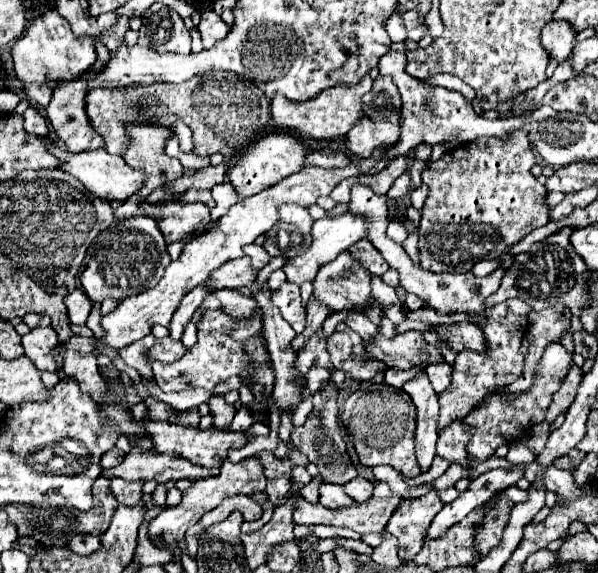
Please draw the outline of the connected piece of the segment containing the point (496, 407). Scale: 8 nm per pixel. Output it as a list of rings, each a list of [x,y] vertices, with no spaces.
[[[559,342],[549,344],[549,348],[545,348],[545,352],[539,360],[537,378],[535,378],[533,388],[529,388],[517,396],[513,396],[511,392],[495,392],[479,408],[471,410],[463,418],[463,422],[467,426],[475,428],[475,434],[465,444],[469,458],[477,460],[477,462],[489,460],[499,446],[511,444],[511,438],[521,438],[521,430],[525,430],[533,424],[541,424],[545,420],[545,412],[551,404],[551,396],[557,392],[557,388],[561,388],[561,380],[565,380],[569,368],[571,368],[571,358],[573,358],[573,354],[569,354],[563,348],[563,344],[559,344]]]

